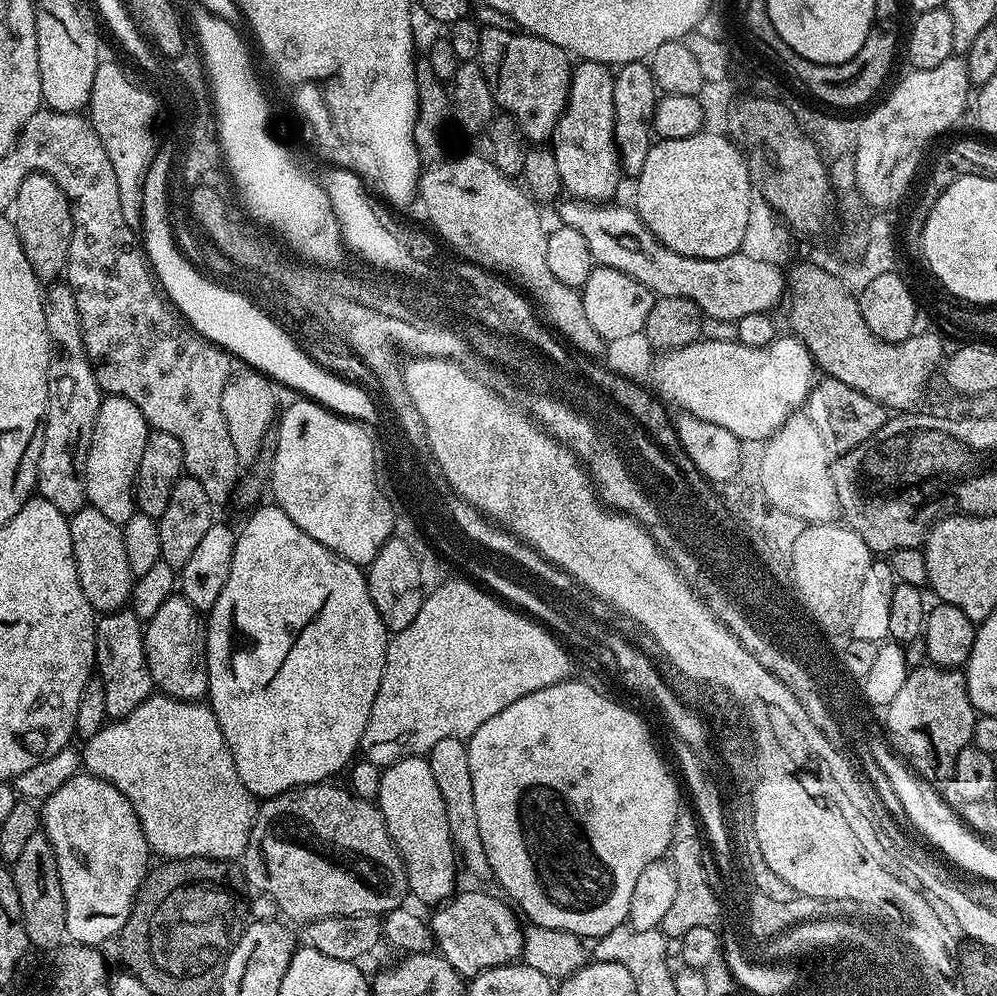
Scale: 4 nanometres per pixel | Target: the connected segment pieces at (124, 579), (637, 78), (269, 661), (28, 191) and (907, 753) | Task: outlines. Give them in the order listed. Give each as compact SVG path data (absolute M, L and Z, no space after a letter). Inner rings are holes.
M85 506L68 516L70 542L74 542L74 562L78 566L78 582L82 582L82 594L97 614L121 611L129 603L134 577L130 561L126 559L124 529L110 522L106 514Z
M635 60L621 64L614 72L614 138L616 153L620 156L620 166L625 177L635 178L640 175L642 162L653 146L654 110L658 99L658 89L654 82L651 67L645 61Z
M275 503L266 504L257 507L251 513L253 516L245 522L244 529L239 529L234 546L234 562L230 562L230 578L226 578L226 586L222 586L222 594L218 594L218 602L214 602L212 611L206 616L208 641L206 700L212 713L218 718L218 726L222 726L222 734L230 746L232 761L238 770L238 778L242 778L242 786L246 786L246 790L250 790L250 794L257 798L277 796L290 791L291 788L300 788L304 784L322 784L331 781L335 777L332 776L335 772L342 771L344 767L345 771L353 763L360 747L360 739L366 730L366 722L370 722L370 710L374 706L378 686L382 682L384 659L390 639L390 633L370 598L368 577L362 571L361 565L334 554L329 548L322 546L322 542L314 542L314 538L298 530L298 526L294 526L294 522L290 522L287 514L281 508L277 508Z
M31 172L18 186L10 216L37 279L41 282L55 281L59 277L56 275L67 269L72 252L72 205L68 203L66 194L45 172Z
M923 666L909 671L902 691L894 694L894 702L888 704L883 716L887 743L903 757L908 768L925 781L948 782L958 754L972 744L977 712L968 697L968 681L963 671Z

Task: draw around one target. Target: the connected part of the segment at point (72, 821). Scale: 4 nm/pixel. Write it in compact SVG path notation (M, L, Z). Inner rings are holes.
M78 774L43 800L38 820L50 846L54 846L54 858L62 878L62 894L66 898L68 940L80 946L100 946L111 936L112 939L119 937L122 926L126 926L126 918L130 918L136 891L144 883L150 868L150 849L138 814L134 814L134 806L130 806L126 794L102 778Z

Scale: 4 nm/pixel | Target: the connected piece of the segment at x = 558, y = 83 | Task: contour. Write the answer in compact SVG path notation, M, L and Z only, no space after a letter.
M484 28L478 63L490 82L497 109L513 116L525 141L547 141L568 101L574 67L569 53L523 30Z

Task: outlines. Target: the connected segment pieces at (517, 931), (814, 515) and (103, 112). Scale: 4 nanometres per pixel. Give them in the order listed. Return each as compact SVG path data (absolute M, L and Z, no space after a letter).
M478 890L462 892L433 911L429 927L444 960L450 962L460 976L471 980L486 969L517 961L523 955L524 936L517 913L505 899Z
M800 410L793 412L790 418L786 418L783 426L775 434L768 437L763 448L764 457L760 460L758 477L765 491L765 498L775 511L790 514L805 525L831 524L840 516L840 503L832 477L833 461L828 460L830 445L824 441L822 434L818 434L818 426L814 426L814 422L810 422L807 414Z
M108 58L100 63L98 70L94 70L94 86L90 90L86 112L92 121L93 130L106 150L106 158L110 158L110 166L114 166L122 218L126 218L126 226L143 229L142 186L146 186L143 171L152 150L152 99L143 91L132 88L116 61Z

